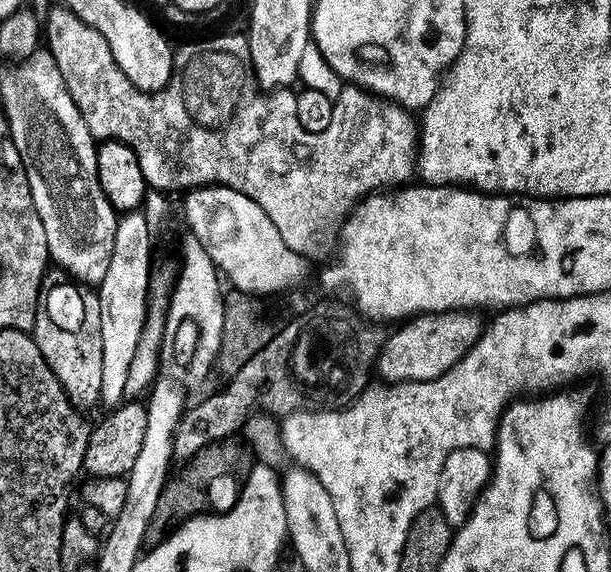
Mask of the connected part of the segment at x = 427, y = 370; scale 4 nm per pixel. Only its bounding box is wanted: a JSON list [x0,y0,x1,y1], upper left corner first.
[378,310,486,384]

